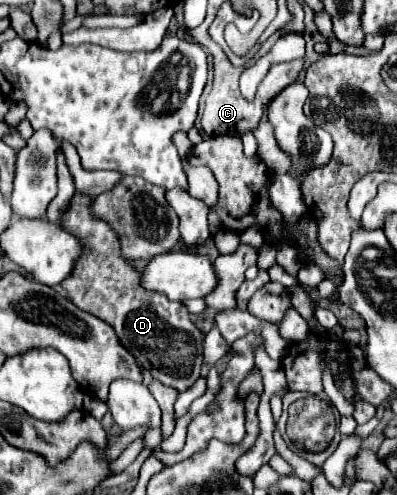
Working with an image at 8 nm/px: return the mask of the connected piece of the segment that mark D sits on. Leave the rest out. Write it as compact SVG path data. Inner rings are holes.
M76 194L70 202L70 210L64 216L64 228L68 226L70 234L80 240L82 256L76 260L72 274L60 286L78 308L110 324L120 338L120 344L130 350L140 366L150 370L156 380L180 392L188 390L200 376L200 330L192 326L190 314L180 302L170 302L162 294L150 294L140 286L138 272L130 268L124 258L120 258L116 234L108 228L106 222L100 222L90 214L88 204L90 198Z

